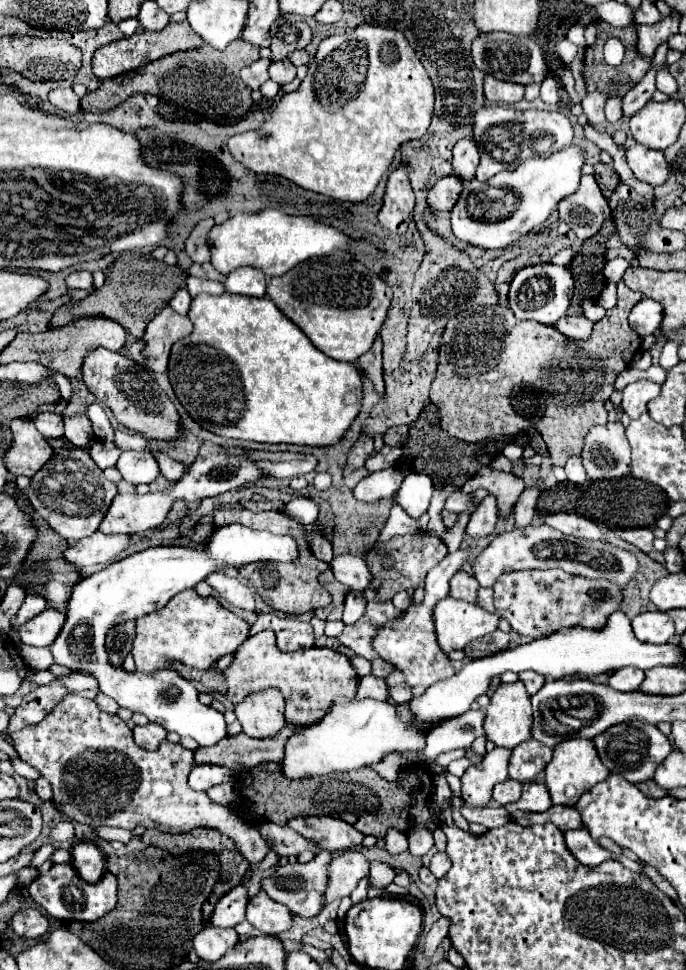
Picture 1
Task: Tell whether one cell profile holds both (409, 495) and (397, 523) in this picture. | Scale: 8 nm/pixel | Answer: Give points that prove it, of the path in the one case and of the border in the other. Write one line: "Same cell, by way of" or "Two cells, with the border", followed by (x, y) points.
Two cells, with the border (394, 503), (400, 505), (400, 508), (403, 508), (404, 512), (407, 512), (408, 516), (411, 516), (413, 519), (420, 519), (425, 513), (427, 513)

